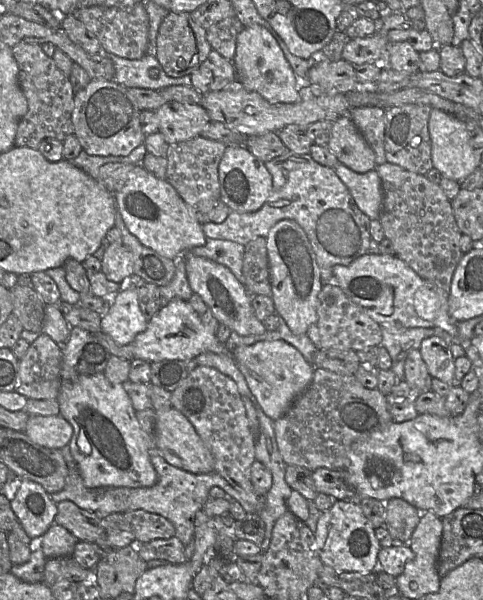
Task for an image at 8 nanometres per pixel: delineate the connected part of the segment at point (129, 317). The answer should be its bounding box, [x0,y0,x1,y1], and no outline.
[101,288,148,345]

